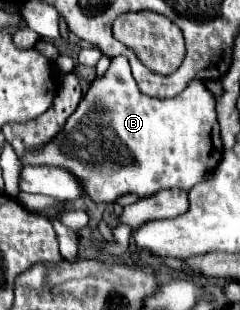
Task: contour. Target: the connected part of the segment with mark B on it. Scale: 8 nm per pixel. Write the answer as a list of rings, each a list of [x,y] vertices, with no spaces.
[[[114,57],[110,69],[100,81],[94,81],[88,93],[82,97],[76,113],[70,115],[62,131],[42,147],[28,151],[20,157],[22,165],[50,165],[66,167],[72,175],[82,179],[86,197],[94,203],[112,203],[114,199],[134,193],[138,197],[150,197],[162,189],[184,189],[190,191],[208,173],[212,173],[222,161],[222,139],[216,121],[216,103],[202,81],[190,81],[186,89],[172,99],[152,99],[142,95],[130,73],[126,57]]]

